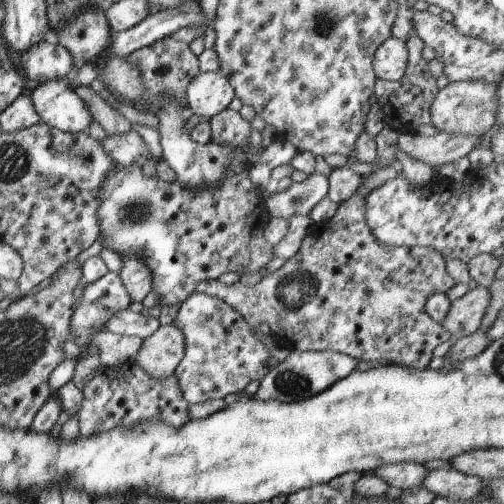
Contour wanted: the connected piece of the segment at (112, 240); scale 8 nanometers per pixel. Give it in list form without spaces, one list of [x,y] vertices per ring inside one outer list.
[[[116,164],[105,180],[101,180],[99,188],[99,204],[95,212],[99,219],[98,237],[102,241],[102,248],[111,249],[119,258],[133,255],[147,266],[152,277],[151,291],[160,296],[160,306],[181,304],[199,282],[218,279],[221,274],[228,272],[239,276],[255,273],[273,258],[273,246],[262,236],[262,229],[269,218],[263,204],[265,195],[266,191],[250,182],[247,170],[241,174],[227,172],[219,187],[191,191],[183,189],[177,180],[166,183],[156,177],[145,178],[141,175],[141,169],[134,165],[123,167]]]

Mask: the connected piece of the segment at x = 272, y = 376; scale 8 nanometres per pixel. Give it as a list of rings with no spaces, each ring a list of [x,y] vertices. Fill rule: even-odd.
[[[291,350],[283,362],[276,362],[260,381],[254,399],[261,401],[275,400],[281,403],[293,403],[306,400],[320,394],[332,386],[337,380],[342,380],[354,369],[358,361],[336,351],[297,351]]]

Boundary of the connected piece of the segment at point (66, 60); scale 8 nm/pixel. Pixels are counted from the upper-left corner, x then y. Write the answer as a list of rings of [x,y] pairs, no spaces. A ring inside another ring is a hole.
[[[39,41],[18,55],[25,76],[37,84],[47,80],[68,79],[75,73],[72,55],[62,45]],[[71,68],[74,68],[73,70]]]

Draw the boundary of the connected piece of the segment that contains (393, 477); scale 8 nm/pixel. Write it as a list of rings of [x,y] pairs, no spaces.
[[[394,463],[377,468],[371,473],[380,477],[388,486],[403,491],[419,487],[428,472],[423,465],[418,463]]]

